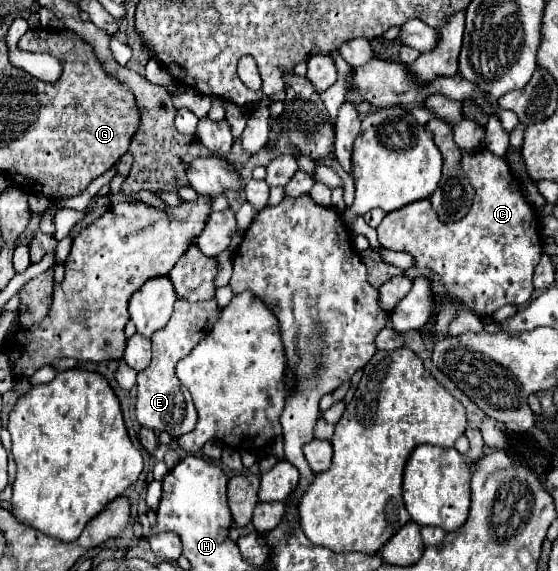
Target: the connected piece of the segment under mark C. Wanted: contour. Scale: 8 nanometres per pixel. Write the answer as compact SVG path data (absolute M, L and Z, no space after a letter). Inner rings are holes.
M476 150L472 154L462 152L460 168L468 176L474 188L472 210L468 210L464 218L456 222L440 222L436 210L432 210L430 198L422 198L420 202L412 202L412 206L402 206L400 210L388 212L378 226L378 242L382 246L386 246L388 250L408 252L414 258L416 268L432 270L442 282L446 294L438 296L436 302L438 308L434 320L436 334L448 332L450 322L460 316L462 306L468 308L476 318L484 318L484 316L492 316L498 308L506 304L516 304L516 306L528 304L534 294L532 274L542 256L542 240L538 234L538 218L534 206L526 200L524 192L516 186L508 162L502 156L492 154L490 150Z

